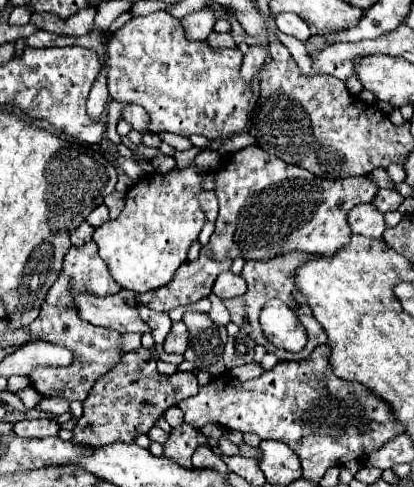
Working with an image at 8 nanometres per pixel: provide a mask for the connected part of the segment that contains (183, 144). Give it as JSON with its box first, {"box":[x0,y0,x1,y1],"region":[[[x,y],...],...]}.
{"box":[160,134,192,151],"region":[[[173,134],[173,136],[162,136],[160,135],[163,142],[166,142],[177,151],[188,150],[192,147],[192,144],[188,137],[179,136]]]}

